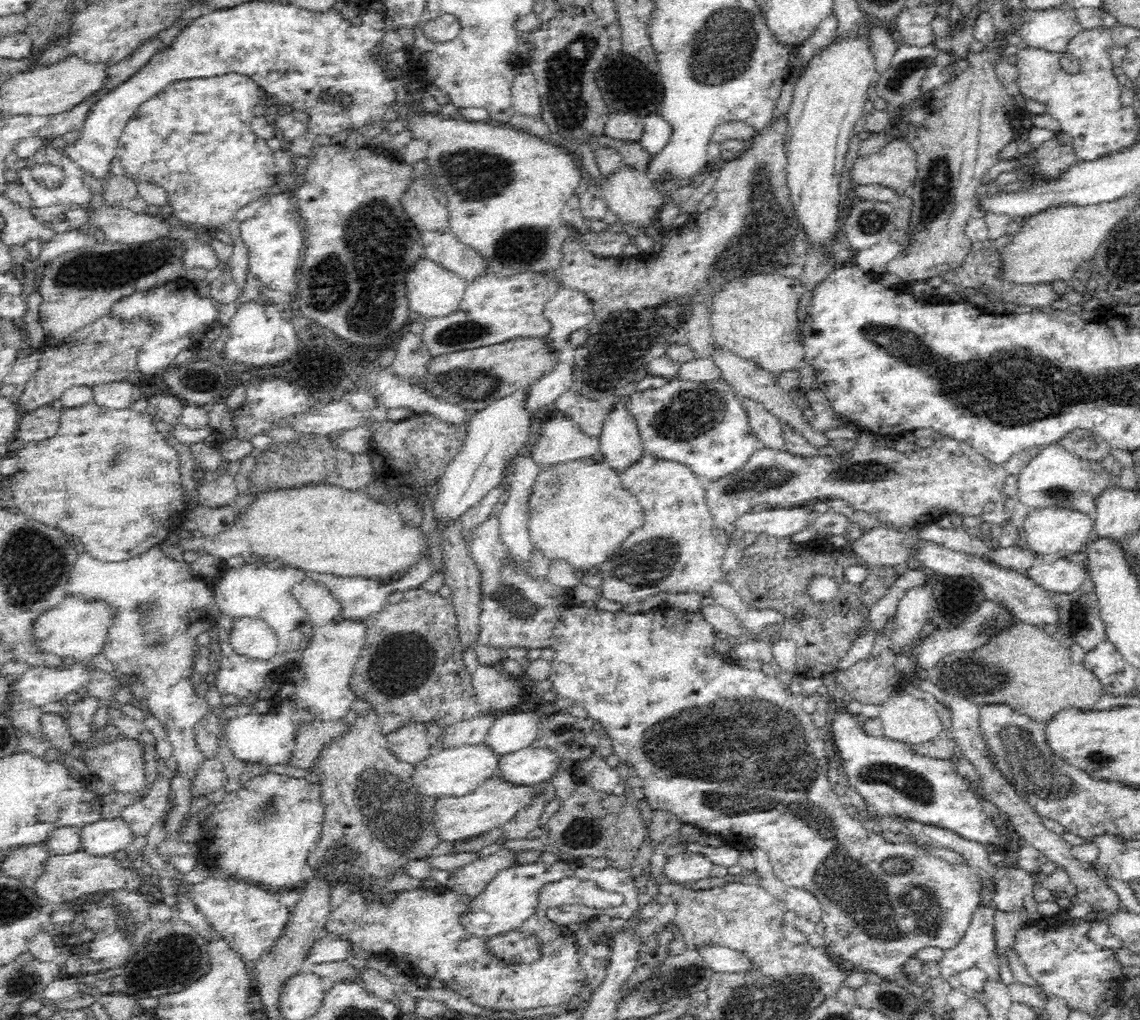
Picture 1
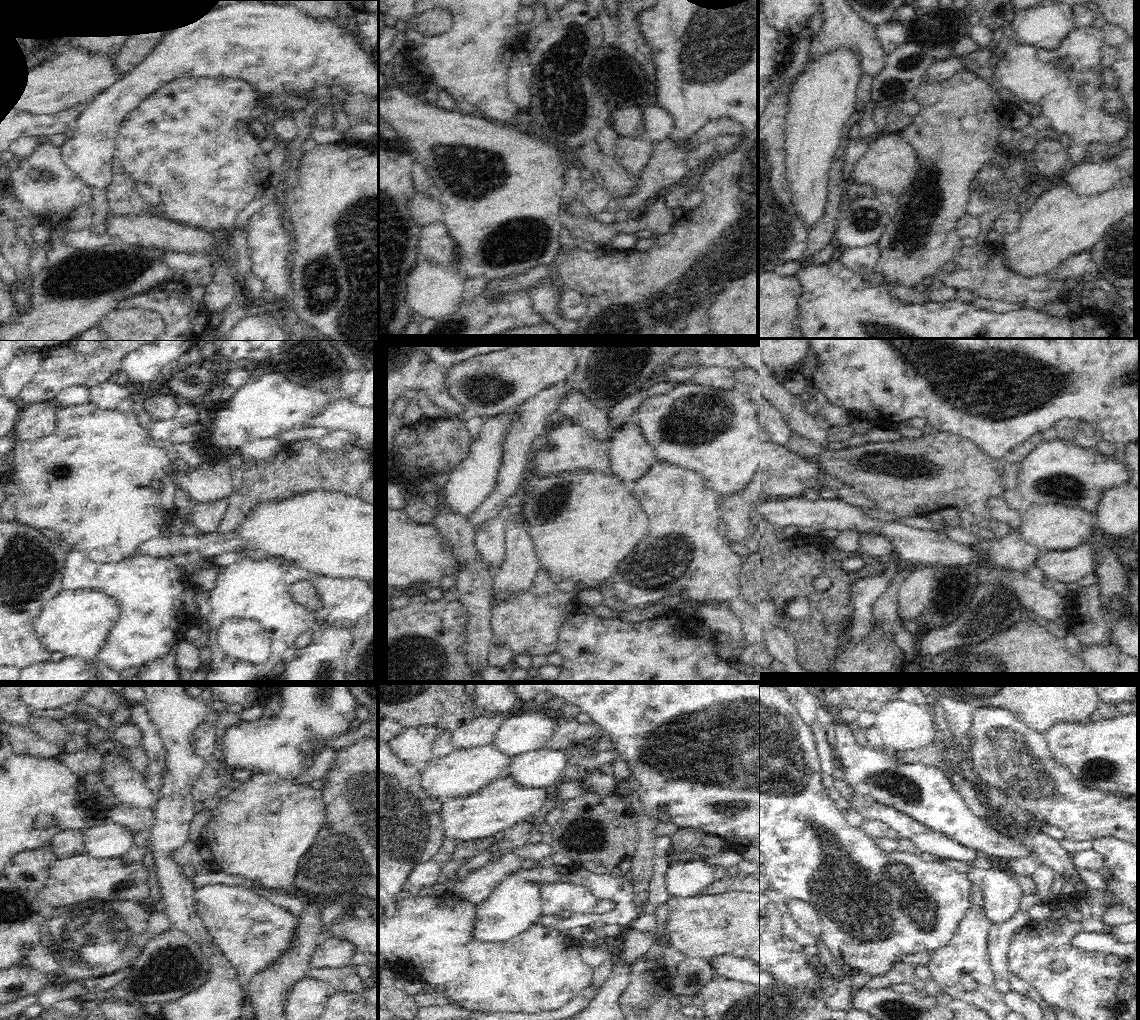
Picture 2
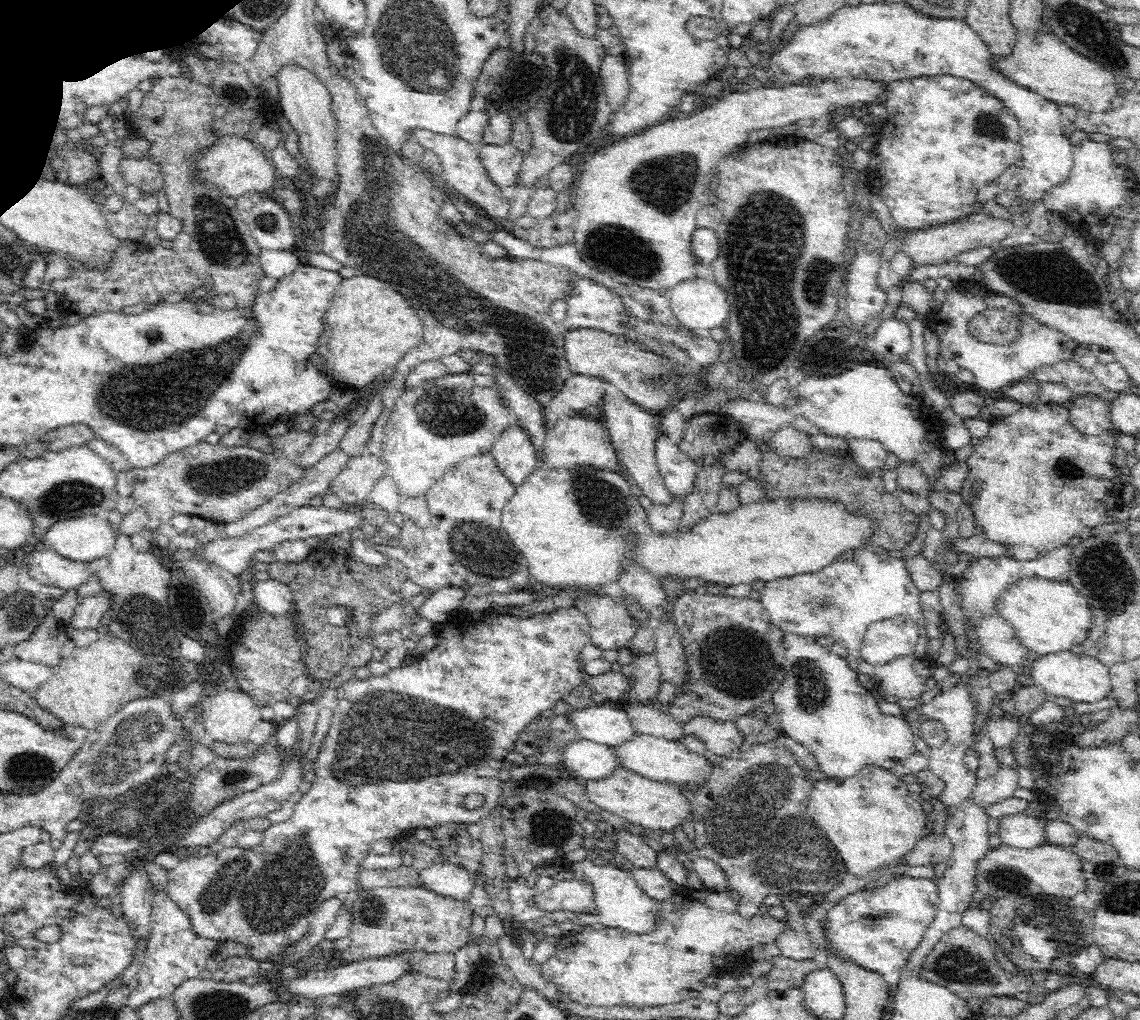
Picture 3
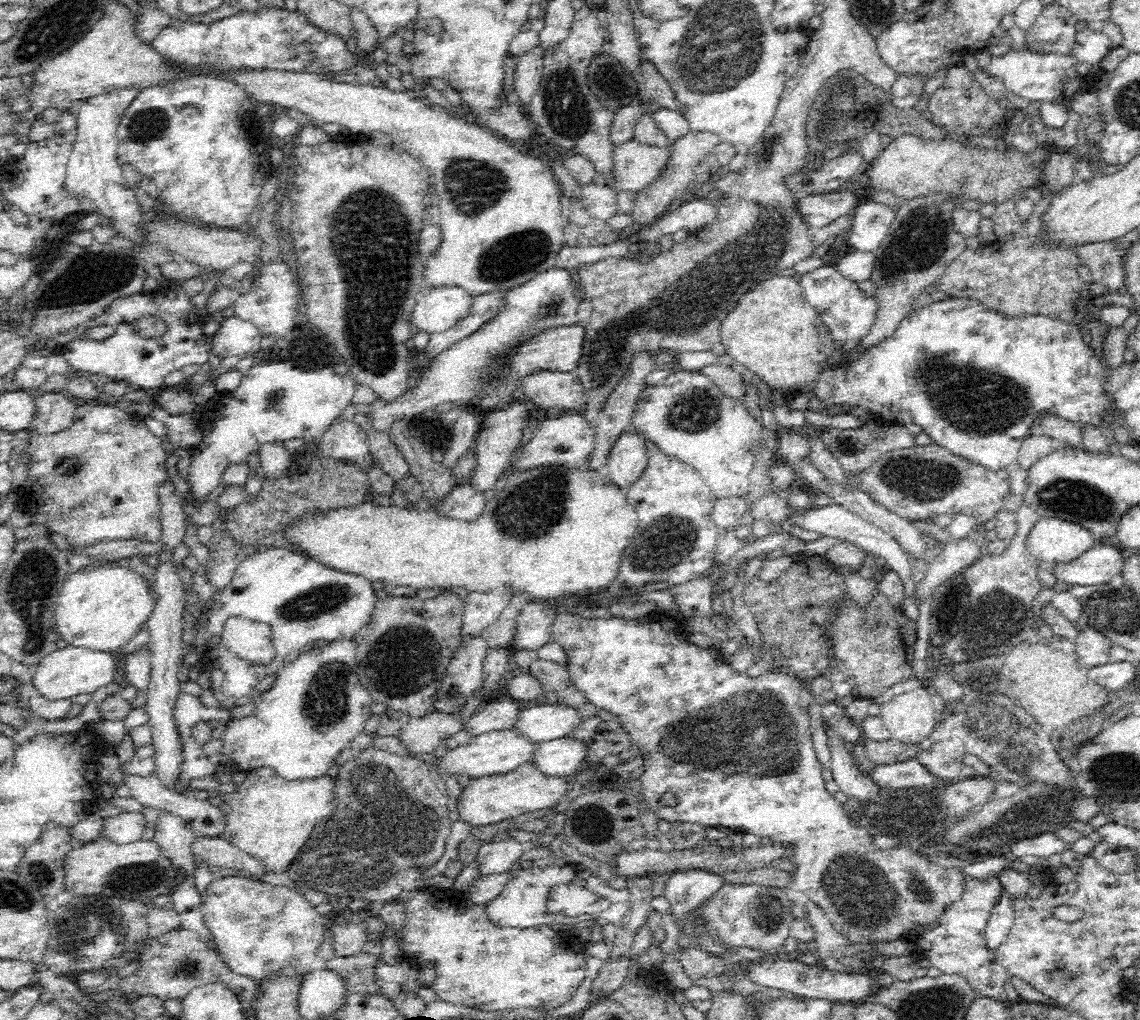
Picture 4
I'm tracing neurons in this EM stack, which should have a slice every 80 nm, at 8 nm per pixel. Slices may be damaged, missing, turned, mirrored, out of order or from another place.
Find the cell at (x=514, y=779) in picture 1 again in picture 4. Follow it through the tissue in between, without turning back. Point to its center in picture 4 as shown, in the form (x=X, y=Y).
(x=564, y=758)

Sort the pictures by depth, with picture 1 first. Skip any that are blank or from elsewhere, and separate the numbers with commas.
1, 2, 3, 4

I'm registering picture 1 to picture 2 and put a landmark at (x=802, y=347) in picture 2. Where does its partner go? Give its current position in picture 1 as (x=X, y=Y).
(x=804, y=356)

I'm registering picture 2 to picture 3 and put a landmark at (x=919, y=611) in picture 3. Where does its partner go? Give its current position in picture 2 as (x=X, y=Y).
(x=213, y=612)

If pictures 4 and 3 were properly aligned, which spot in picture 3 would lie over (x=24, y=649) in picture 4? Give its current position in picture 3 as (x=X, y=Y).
(x=1115, y=649)

